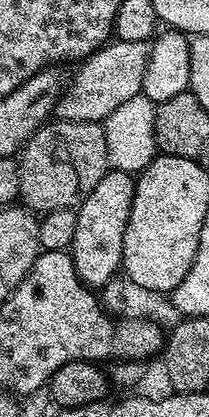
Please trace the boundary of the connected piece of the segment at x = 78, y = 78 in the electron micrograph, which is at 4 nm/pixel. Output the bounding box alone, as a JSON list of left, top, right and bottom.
[54,40,148,123]

